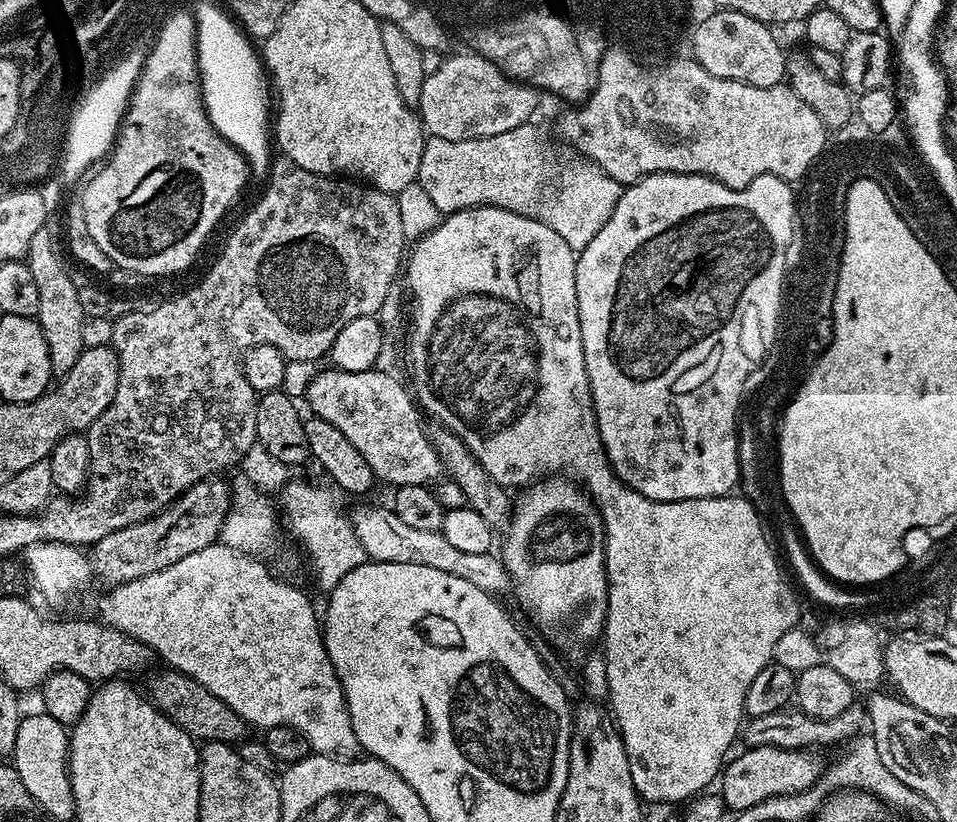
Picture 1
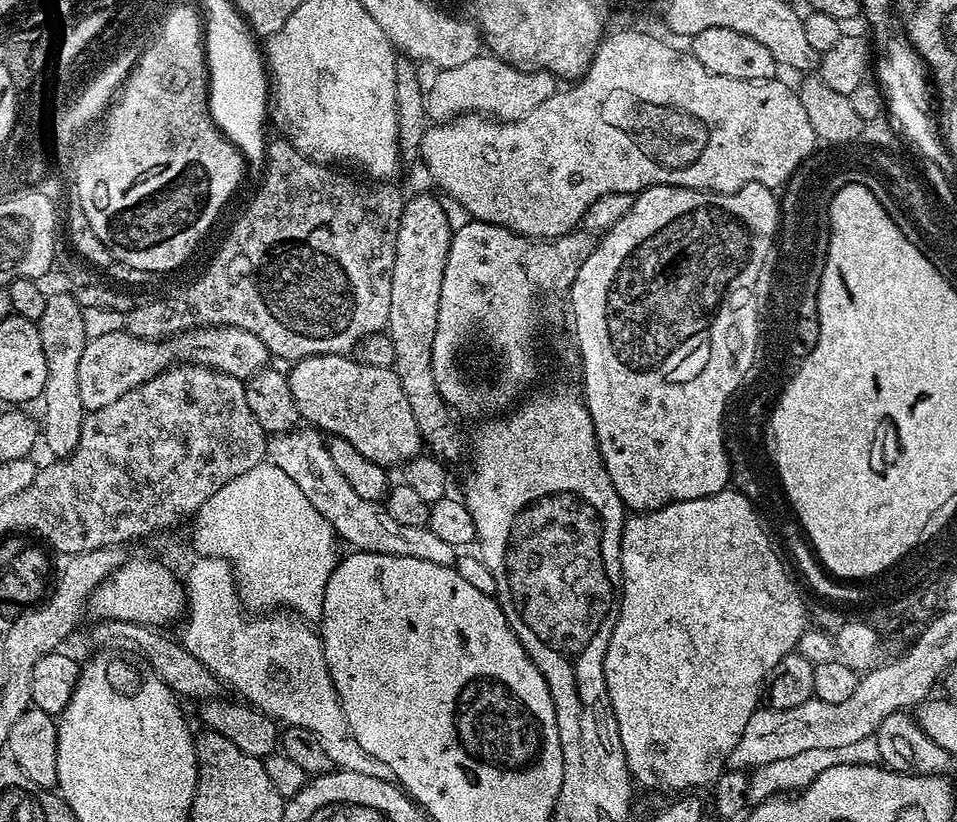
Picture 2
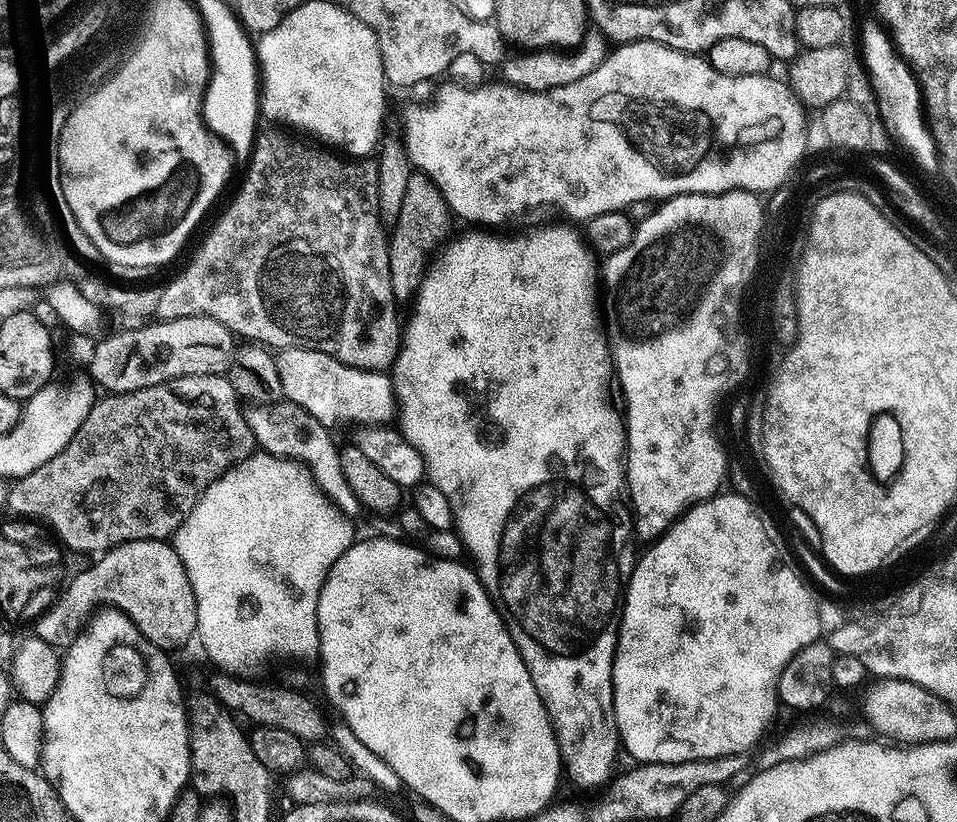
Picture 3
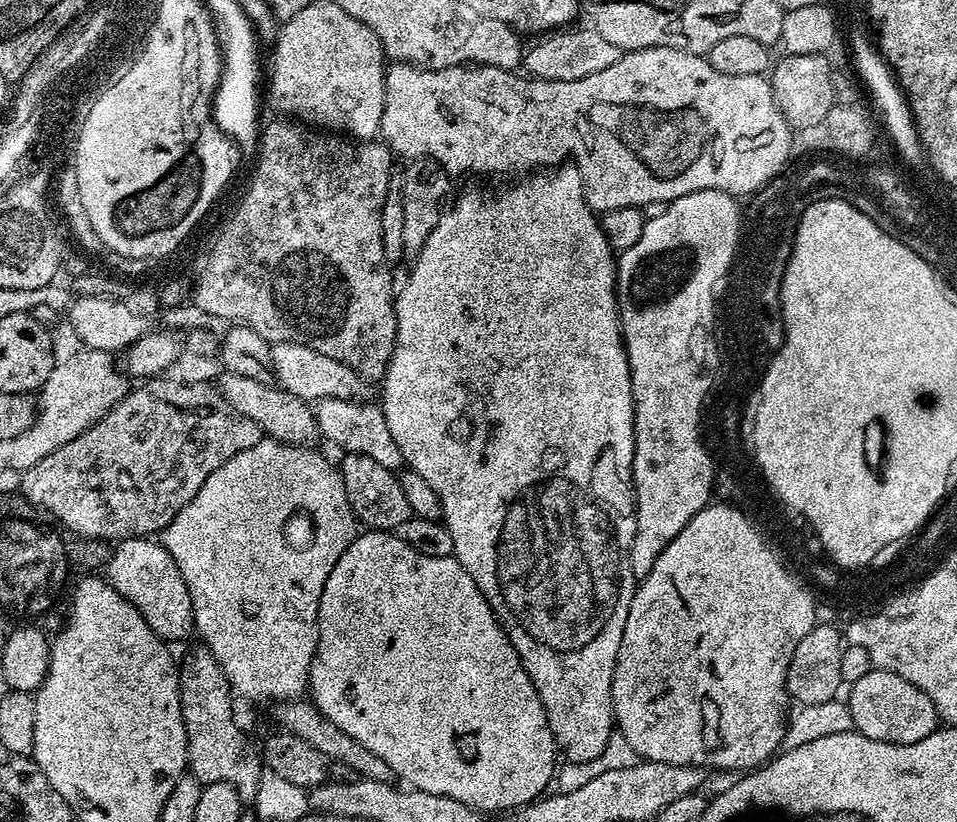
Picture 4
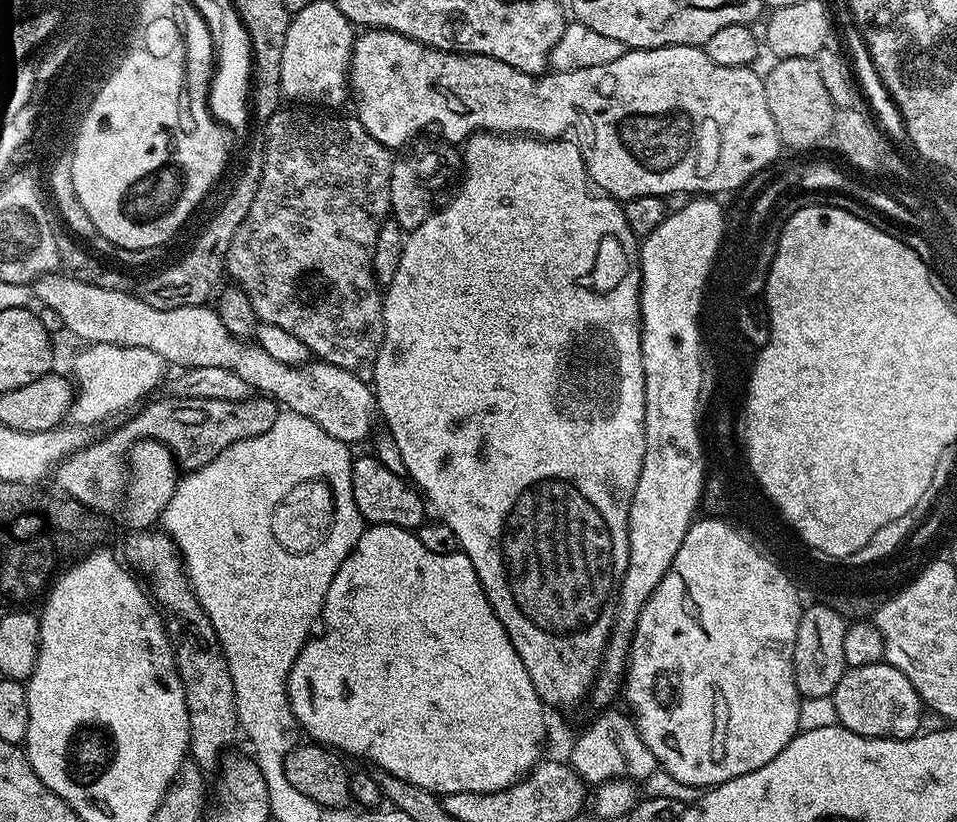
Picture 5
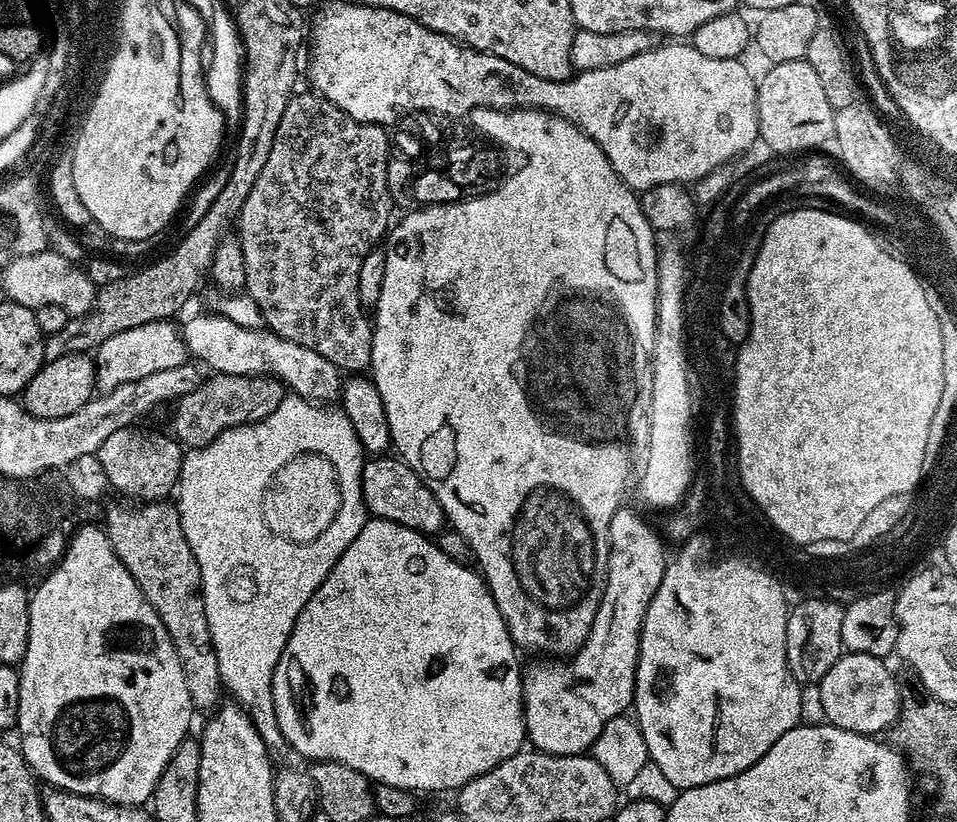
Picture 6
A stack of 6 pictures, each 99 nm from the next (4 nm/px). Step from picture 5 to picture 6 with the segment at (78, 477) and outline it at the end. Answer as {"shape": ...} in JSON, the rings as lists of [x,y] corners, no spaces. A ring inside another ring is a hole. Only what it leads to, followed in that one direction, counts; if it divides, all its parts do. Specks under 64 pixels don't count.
{"shape":[[[212,374],[209,377],[209,380],[207,377],[190,394],[181,396],[175,405],[175,408],[177,408],[174,436],[188,450],[206,446],[226,428],[243,426],[249,421],[265,420],[267,416],[276,412],[276,405],[282,399],[282,385],[279,380],[274,380],[271,376],[222,376]]]}

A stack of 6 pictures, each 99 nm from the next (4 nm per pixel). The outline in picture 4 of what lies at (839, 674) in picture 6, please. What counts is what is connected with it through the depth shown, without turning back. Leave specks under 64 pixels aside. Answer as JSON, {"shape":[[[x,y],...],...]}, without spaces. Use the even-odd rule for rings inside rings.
{"shape":[[[873,668],[863,678],[858,678],[847,689],[846,703],[850,717],[853,719],[853,729],[866,738],[881,740],[887,744],[913,744],[922,742],[938,727],[938,717],[934,702],[918,690],[906,678],[881,668]]]}

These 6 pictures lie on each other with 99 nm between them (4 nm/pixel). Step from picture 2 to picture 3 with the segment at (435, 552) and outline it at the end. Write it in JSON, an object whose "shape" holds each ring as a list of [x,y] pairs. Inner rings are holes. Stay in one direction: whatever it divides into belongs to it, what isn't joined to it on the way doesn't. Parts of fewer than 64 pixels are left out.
{"shape":[[[287,402],[252,406],[247,409],[246,415],[257,445],[263,451],[283,460],[295,460],[296,463],[303,464],[317,487],[344,512],[345,516],[356,518],[356,515],[361,515],[358,498],[354,498],[354,490],[350,490],[350,482],[346,482],[346,474],[342,474],[340,448],[332,441],[333,433],[322,422],[318,422],[318,418],[314,418],[297,404]]]}

